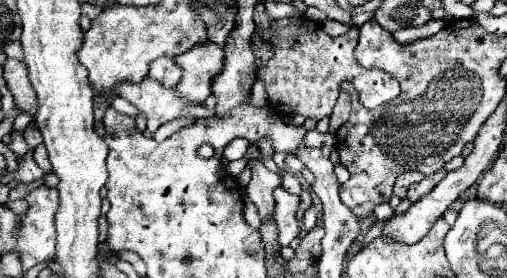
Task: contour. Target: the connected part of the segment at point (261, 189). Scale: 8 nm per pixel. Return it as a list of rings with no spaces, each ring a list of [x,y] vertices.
[[[260,157],[248,159],[248,165],[252,169],[252,179],[246,187],[248,199],[258,207],[258,213],[262,219],[268,219],[274,213],[274,197],[272,191],[280,187],[280,177],[266,169]]]

